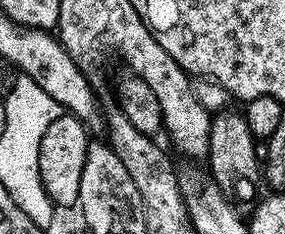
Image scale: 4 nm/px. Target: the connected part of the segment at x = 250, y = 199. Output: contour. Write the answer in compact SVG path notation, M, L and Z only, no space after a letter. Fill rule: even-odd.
M225 110L212 116L210 126L210 142L208 143L207 167L210 169L212 181L222 190L227 200L237 206L255 205L261 199L260 180L262 184L262 156L256 153L258 141L243 111Z

